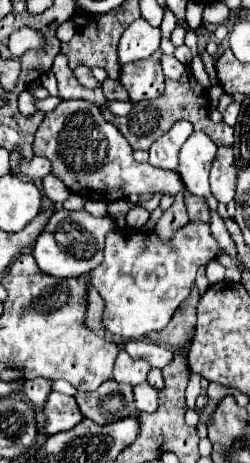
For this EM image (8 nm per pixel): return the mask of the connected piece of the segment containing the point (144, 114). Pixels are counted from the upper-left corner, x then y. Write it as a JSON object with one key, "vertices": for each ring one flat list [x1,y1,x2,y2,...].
{"vertices":[[187,68,185,76,181,80,165,80,165,92,159,98,141,102,141,110,137,108,129,116,125,116,125,118,115,118,115,126,119,128,119,132,131,144,131,134,165,134,177,120,189,120,195,126,195,130,201,130,207,136,211,136,217,146,221,146,221,144,231,146,233,144,233,128,227,126,225,122,213,124,209,120,209,94,193,78,189,68]]}

